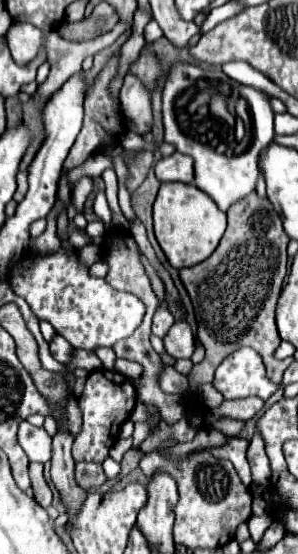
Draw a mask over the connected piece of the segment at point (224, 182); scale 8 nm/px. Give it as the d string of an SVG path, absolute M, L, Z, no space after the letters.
M179 62L171 66L163 88L163 124L165 142L195 160L195 186L207 192L223 212L255 192L259 180L257 154L275 136L267 94L239 84L219 70L207 72Z

